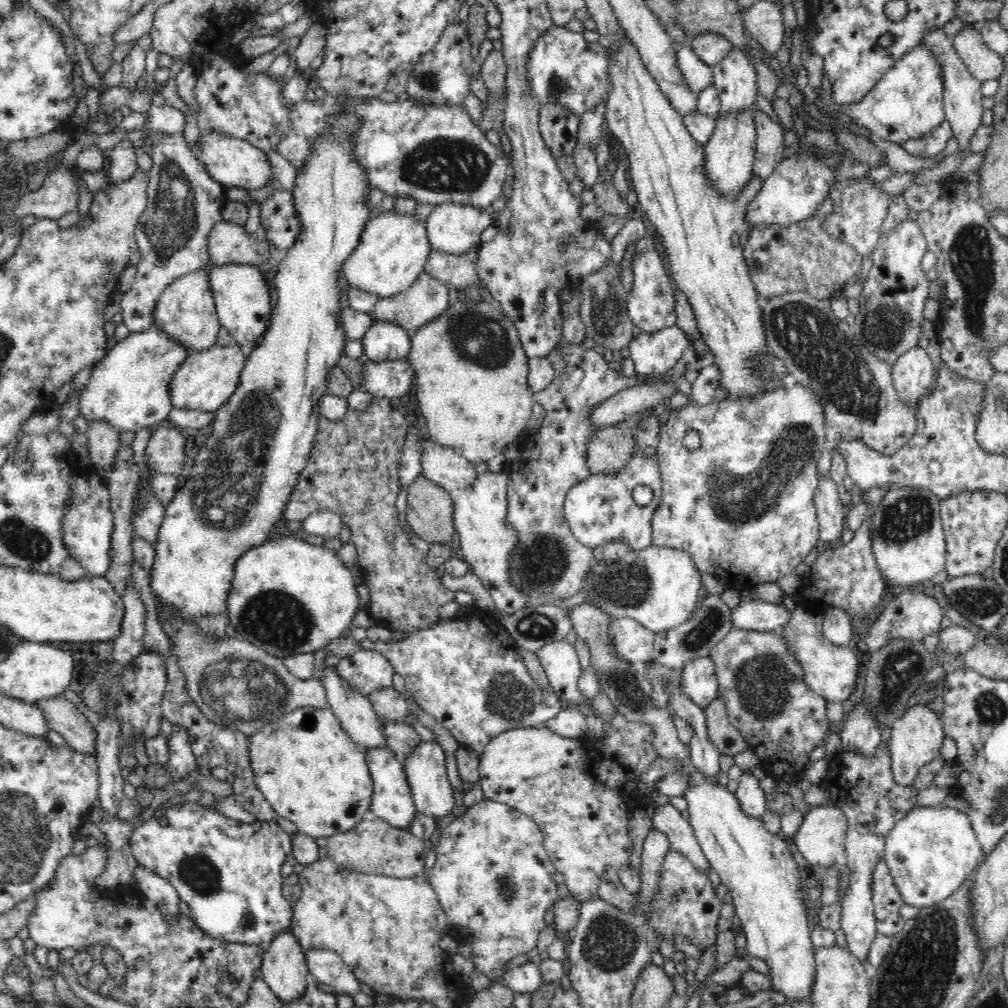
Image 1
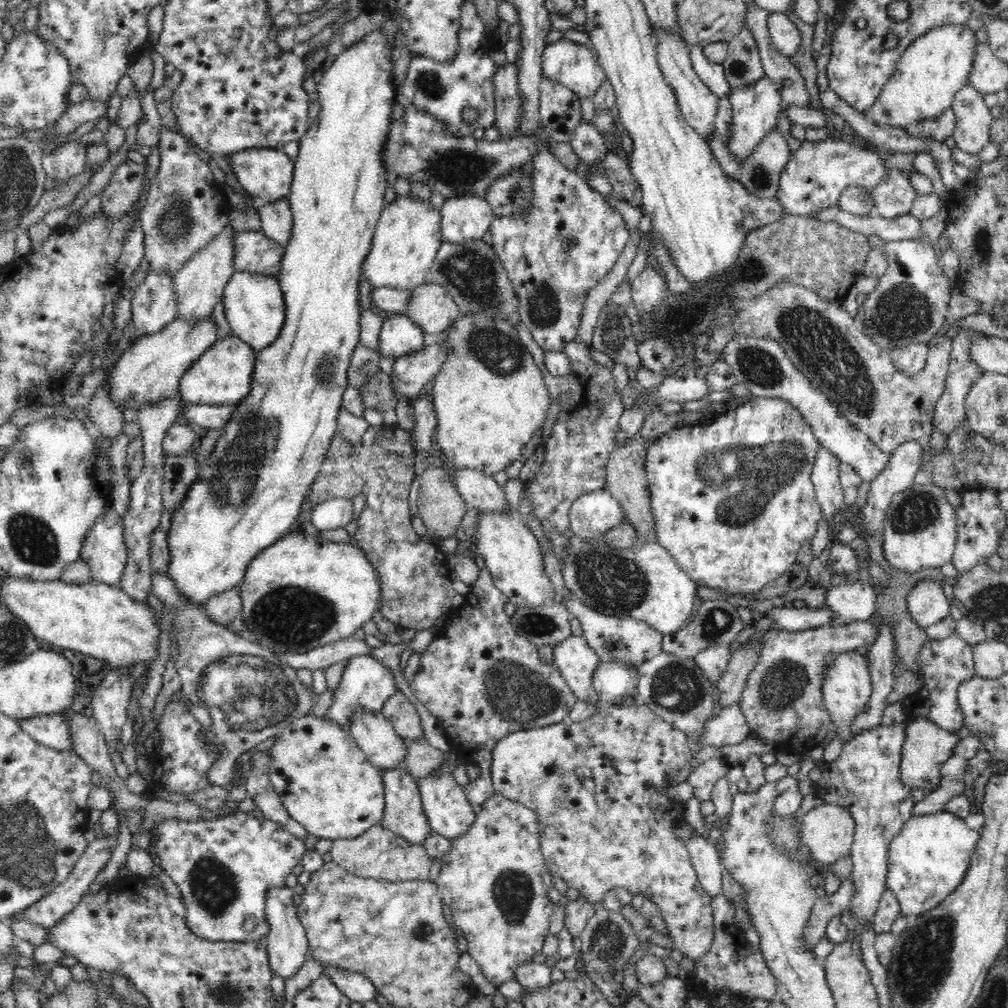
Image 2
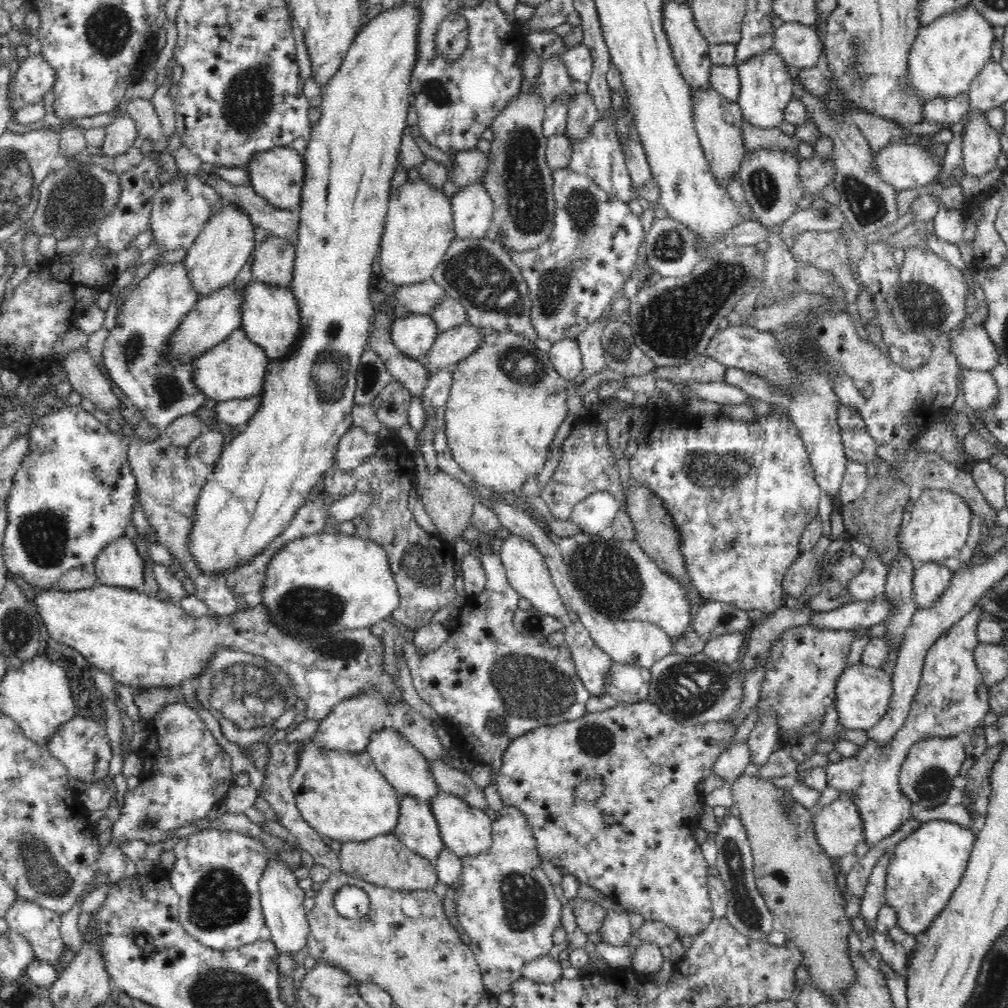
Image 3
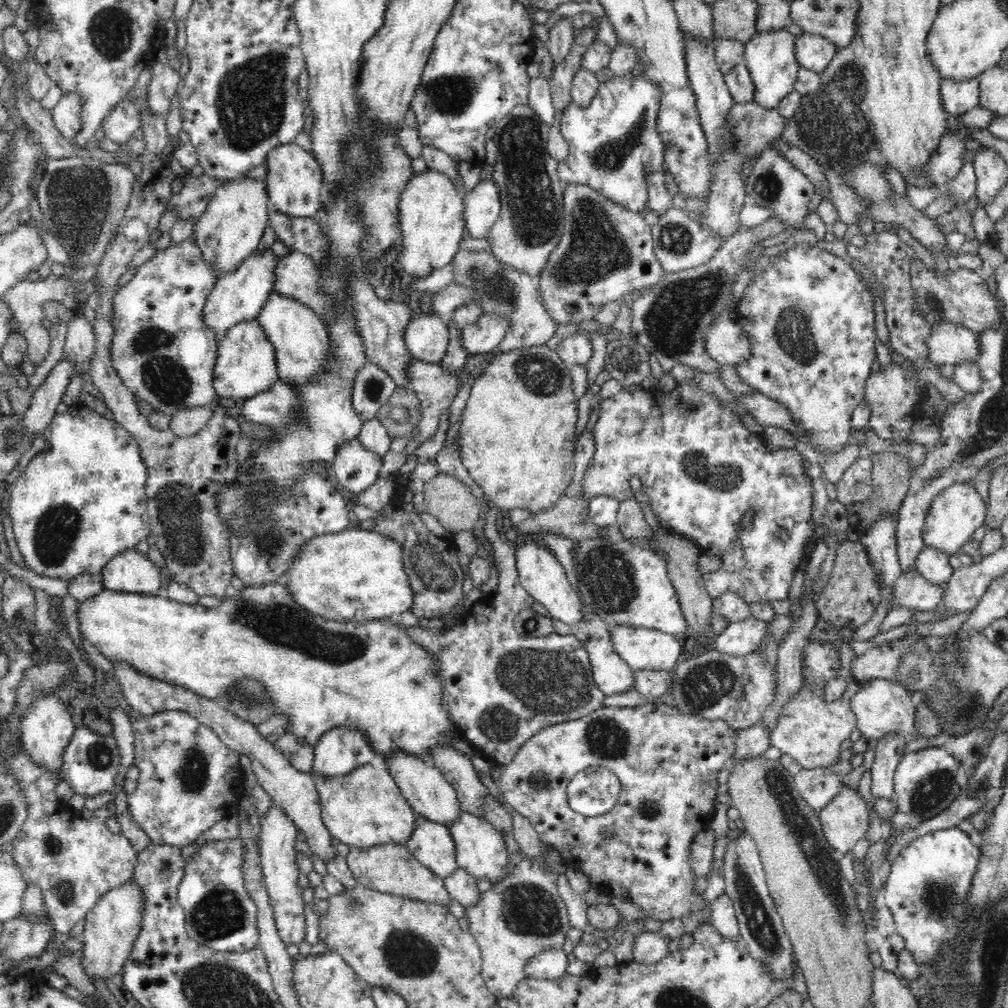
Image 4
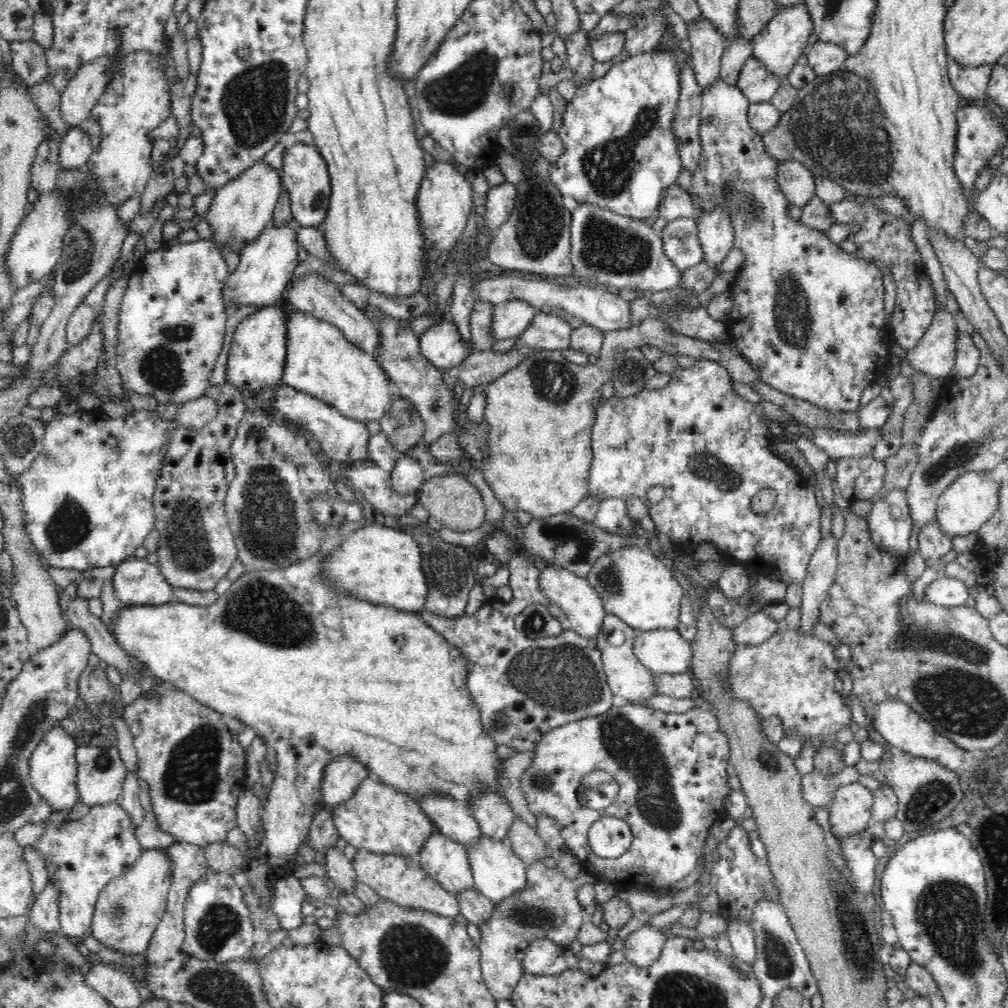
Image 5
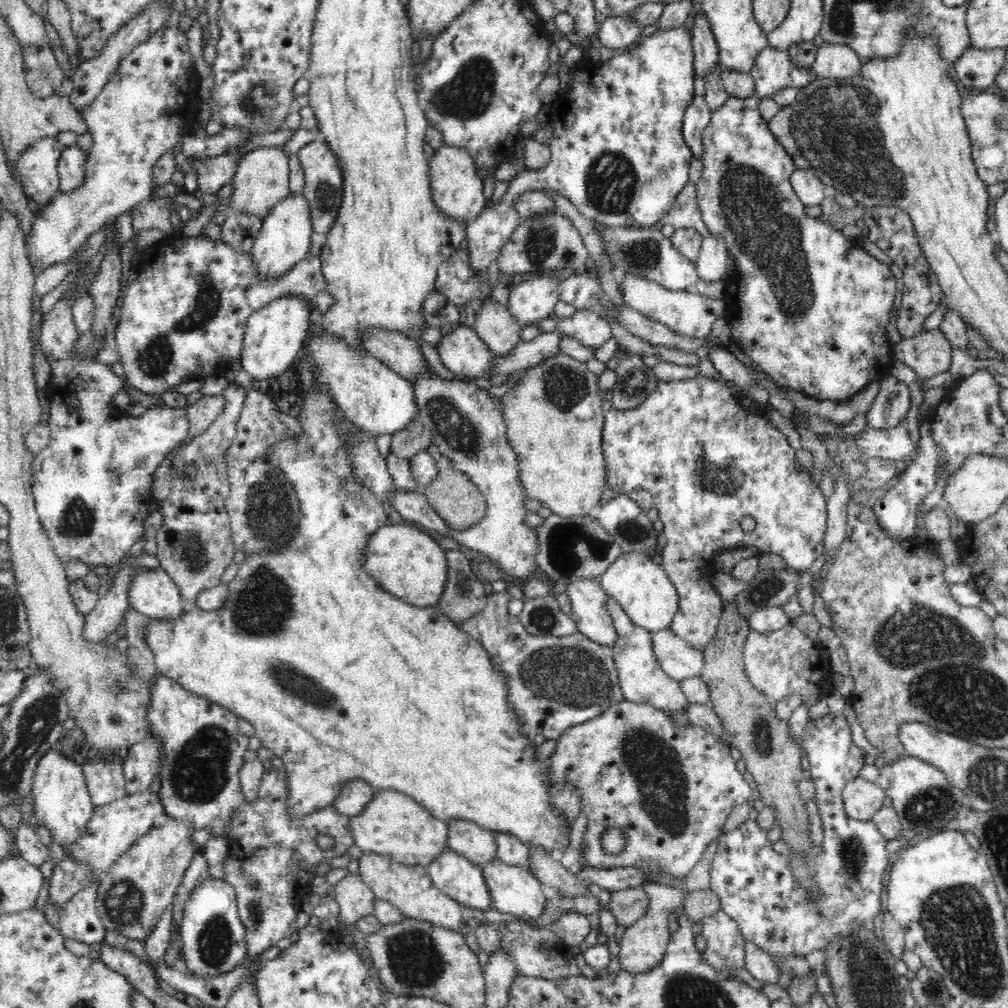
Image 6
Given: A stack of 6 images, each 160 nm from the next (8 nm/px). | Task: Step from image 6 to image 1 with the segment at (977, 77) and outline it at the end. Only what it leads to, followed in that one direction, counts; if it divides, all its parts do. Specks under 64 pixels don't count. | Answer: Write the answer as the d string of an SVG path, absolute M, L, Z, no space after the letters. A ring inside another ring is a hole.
M945 120L930 134L916 138L914 140L906 140L902 142L902 147L910 156L918 156L918 158L936 158L948 144L948 140L953 138L953 128L948 120Z

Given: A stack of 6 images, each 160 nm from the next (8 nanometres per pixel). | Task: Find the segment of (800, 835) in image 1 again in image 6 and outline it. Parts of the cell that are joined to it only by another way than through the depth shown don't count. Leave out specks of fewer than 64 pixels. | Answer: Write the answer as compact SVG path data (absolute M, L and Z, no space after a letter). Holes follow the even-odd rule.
M858 777L846 784L842 798L850 819L871 822L874 814L882 808L886 794L875 782Z

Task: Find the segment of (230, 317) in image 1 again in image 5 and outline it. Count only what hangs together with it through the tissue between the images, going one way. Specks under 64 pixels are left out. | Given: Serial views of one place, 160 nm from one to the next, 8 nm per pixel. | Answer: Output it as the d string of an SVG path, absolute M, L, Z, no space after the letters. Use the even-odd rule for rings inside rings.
M287 307L288 318L286 318L286 358L283 377L284 384L314 396L321 402L330 404L344 416L352 417L358 422L367 420L378 421L382 415L392 406L392 402L398 396L393 388L388 375L377 363L375 355L365 353L353 343L348 342L344 334L332 324L323 322L310 313L301 312L295 308Z

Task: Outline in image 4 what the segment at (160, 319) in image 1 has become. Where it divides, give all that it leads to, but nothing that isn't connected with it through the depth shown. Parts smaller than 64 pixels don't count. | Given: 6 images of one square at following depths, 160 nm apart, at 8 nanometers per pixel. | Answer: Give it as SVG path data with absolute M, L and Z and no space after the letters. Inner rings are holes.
M244 177L216 188L205 213L195 224L192 236L202 259L218 273L218 279L239 268L248 256L257 252L270 209L266 183L262 180Z

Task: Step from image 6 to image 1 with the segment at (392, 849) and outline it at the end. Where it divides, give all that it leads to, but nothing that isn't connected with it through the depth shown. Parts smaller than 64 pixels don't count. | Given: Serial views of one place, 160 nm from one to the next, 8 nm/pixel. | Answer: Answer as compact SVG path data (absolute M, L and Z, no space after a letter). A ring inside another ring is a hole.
M303 706L289 713L281 712L267 719L267 724L247 737L250 743L250 767L254 771L256 787L278 817L294 823L299 832L315 839L328 838L356 828L362 820L371 816L374 783L366 755L351 740L330 707L323 709Z

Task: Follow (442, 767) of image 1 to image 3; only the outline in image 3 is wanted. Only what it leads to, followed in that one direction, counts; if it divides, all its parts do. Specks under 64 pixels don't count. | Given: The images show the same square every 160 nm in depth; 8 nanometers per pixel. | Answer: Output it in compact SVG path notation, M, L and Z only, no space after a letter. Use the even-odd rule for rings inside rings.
M438 792L436 798L432 800L432 813L438 822L440 835L443 843L455 855L474 856L478 853L486 852L491 845L492 820L483 810L469 806L460 797L449 794L448 792Z

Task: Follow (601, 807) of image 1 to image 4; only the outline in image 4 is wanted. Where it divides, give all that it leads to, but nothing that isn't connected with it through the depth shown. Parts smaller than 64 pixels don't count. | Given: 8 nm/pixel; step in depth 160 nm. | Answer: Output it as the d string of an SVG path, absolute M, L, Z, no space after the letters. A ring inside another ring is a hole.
M648 701L643 705L635 707L602 707L589 715L583 716L578 720L570 720L560 724L553 724L552 726L542 728L526 744L520 746L520 750L516 752L514 760L502 767L503 774L499 779L499 787L503 793L506 803L513 808L514 811L528 818L532 826L537 831L539 839L545 846L551 847L560 853L564 863L567 866L578 868L592 883L592 888L598 889L600 893L606 894L610 897L617 896L622 900L630 900L644 910L644 914L654 920L667 921L670 919L680 918L684 920L684 916L689 914L697 914L698 919L704 912L704 896L696 883L695 875L690 865L690 856L692 854L692 843L694 837L700 832L708 828L713 821L714 802L716 802L716 795L719 783L717 781L717 774L725 768L728 761L734 756L735 742L738 731L732 728L724 720L716 719L710 720L706 718L698 718L697 716L686 716L682 714L677 708L669 706L667 702L652 702ZM589 767L603 767L614 772L614 775L620 780L622 784L618 802L616 806L600 816L583 816L582 814L574 813L570 809L568 803L567 788L572 781L572 778ZM609 830L612 835L604 835L604 832Z

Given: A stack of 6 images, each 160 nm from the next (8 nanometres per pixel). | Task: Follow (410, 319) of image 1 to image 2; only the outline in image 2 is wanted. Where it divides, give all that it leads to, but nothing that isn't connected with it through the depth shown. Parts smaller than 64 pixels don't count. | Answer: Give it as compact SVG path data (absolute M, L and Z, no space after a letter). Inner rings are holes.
M428 279L412 290L408 308L402 315L411 318L424 333L436 335L448 332L460 312L446 288Z

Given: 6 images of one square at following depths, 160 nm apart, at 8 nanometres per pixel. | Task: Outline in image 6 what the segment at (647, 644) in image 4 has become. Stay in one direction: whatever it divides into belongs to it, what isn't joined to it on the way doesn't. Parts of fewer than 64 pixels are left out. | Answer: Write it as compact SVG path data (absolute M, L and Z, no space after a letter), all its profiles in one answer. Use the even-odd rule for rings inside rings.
M670 628L651 632L651 647L662 670L676 681L699 676L703 669L703 653Z

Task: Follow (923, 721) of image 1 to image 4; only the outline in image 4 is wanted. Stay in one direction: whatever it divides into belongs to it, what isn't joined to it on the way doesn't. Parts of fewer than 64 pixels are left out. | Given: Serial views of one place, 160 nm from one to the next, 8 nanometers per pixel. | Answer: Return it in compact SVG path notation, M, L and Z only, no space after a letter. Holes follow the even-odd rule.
M928 747L918 752L906 752L894 776L894 804L897 811L908 816L907 827L916 828L927 819L939 816L944 812L962 789L956 782L956 774L960 764L952 755L952 752L941 747Z

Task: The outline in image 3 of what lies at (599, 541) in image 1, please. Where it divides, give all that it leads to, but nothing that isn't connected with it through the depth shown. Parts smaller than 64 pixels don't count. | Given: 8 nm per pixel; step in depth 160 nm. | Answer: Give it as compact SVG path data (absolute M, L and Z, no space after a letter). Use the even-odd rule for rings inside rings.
M608 491L594 492L575 504L570 520L582 533L598 535L611 526L621 504Z

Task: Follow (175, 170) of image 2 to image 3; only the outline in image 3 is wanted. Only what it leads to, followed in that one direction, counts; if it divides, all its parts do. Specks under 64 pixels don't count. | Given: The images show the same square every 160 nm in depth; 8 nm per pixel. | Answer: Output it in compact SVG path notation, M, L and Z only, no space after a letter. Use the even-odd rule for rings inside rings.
M184 144L176 148L171 155L174 157L178 173L161 186L161 189L153 196L150 229L153 232L153 240L156 240L159 248L164 250L178 250L189 248L198 238L204 224L214 214L220 212L222 199L219 192L198 178L198 172L202 170L202 159L190 152Z

